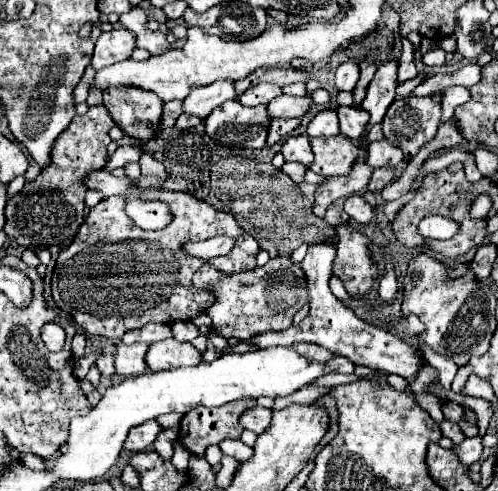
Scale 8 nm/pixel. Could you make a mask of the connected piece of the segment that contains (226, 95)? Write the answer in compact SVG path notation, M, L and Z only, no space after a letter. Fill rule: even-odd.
M220 80L210 86L192 88L190 96L184 100L184 112L194 114L198 118L208 118L214 108L218 108L226 100L236 100L236 90L232 80Z

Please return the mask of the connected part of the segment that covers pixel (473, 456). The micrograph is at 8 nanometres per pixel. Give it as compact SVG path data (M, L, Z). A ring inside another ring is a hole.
M474 436L474 438L466 438L462 444L454 446L454 452L458 454L458 458L464 462L464 464L472 464L476 460L480 460L482 456L482 436Z

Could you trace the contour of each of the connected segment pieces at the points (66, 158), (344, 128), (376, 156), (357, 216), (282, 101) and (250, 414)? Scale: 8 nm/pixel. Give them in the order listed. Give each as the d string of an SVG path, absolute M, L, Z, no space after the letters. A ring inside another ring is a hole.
M104 104L100 106L92 106L84 116L74 116L72 124L66 128L66 132L62 132L54 146L52 146L52 154L50 154L50 164L38 174L38 178L34 182L24 184L20 194L14 194L8 202L6 202L6 224L4 224L4 232L10 240L16 242L16 246L24 246L24 248L50 248L50 246L66 246L76 234L78 228L84 224L84 194L86 194L86 184L84 178L94 172L94 170L102 170L108 162L108 144L112 142L108 136L108 130L114 126L114 120L110 118L110 114L106 112Z
M348 106L338 108L338 118L340 118L340 132L344 136L348 136L350 140L362 138L366 124L370 120L368 112L364 112L360 108L348 108Z
M378 140L368 146L368 164L372 168L398 166L398 162L402 162L402 150L394 148L388 140Z
M352 194L344 202L344 212L360 224L368 224L372 218L372 206L362 198L362 194Z
M278 96L268 104L268 112L272 118L302 118L312 106L312 98L294 98L294 96Z
M256 406L256 408L248 410L248 412L244 412L244 416L240 418L240 424L246 430L252 430L256 434L262 434L270 426L270 420L272 420L272 410Z

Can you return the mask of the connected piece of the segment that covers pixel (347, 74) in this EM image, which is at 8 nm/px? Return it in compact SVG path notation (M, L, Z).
M356 62L340 64L338 70L336 70L336 86L338 86L338 90L352 92L356 88L358 76L360 76L360 70L358 70L358 64Z

